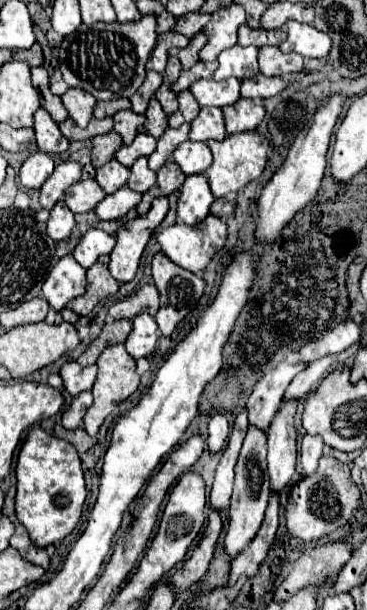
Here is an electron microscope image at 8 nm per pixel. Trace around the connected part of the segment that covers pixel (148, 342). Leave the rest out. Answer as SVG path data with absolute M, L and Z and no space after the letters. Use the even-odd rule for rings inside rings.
M144 312L132 320L132 332L124 344L132 358L146 358L154 354L158 338L160 338L160 332L158 332L156 320Z

